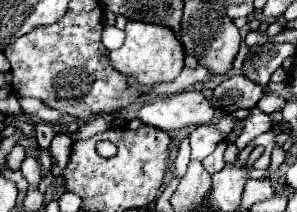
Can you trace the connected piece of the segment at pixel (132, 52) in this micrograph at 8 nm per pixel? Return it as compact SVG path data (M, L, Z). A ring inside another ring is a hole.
M128 21L126 25L126 41L120 49L110 51L110 65L122 75L132 75L140 85L156 85L174 81L184 69L184 47L182 41L168 31L166 27L156 27L154 23Z

